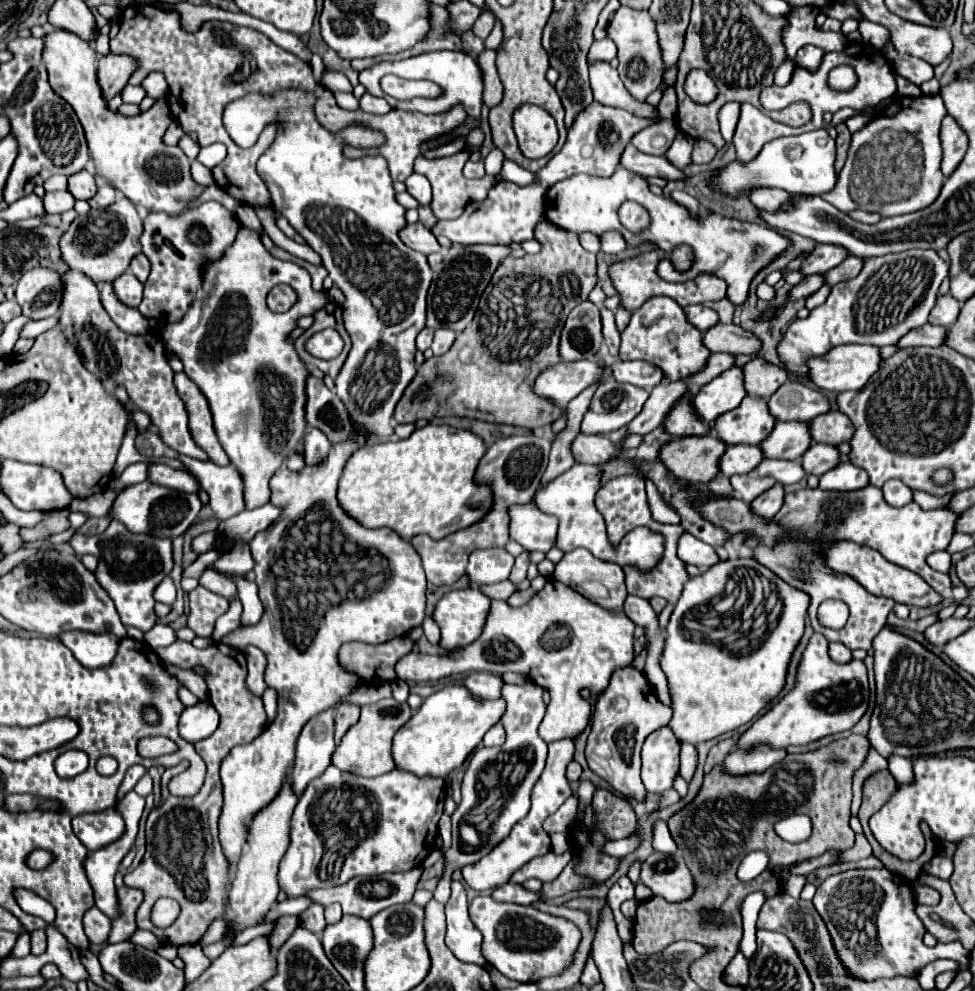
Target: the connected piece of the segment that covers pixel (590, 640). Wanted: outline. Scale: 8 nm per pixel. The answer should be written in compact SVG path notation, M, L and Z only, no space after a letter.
M550 578L546 582L546 586L540 592L536 592L530 598L530 602L526 602L522 608L514 608L508 602L492 600L492 606L490 606L490 612L488 612L480 638L462 650L462 658L454 660L454 658L448 658L446 654L428 656L428 654L420 654L420 652L410 652L396 662L394 670L396 670L396 678L406 680L406 682L408 680L430 682L430 680L438 680L438 678L444 678L450 674L460 674L460 672L492 672L498 676L502 676L506 672L522 673L530 682L546 686L550 690L552 698L550 698L550 704L547 705L544 720L540 724L540 736L549 744L554 740L566 738L566 736L576 738L584 730L588 716L590 716L590 704L580 696L580 690L582 688L590 688L592 692L606 690L614 670L626 668L632 662L634 628L636 628L634 622L628 616L624 616L624 612L604 610L602 606L576 594L576 590Z

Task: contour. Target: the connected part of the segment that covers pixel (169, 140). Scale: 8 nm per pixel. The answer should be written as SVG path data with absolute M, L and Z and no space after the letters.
M173 121L164 135L164 143L168 146L177 145L178 140L184 135L180 125Z

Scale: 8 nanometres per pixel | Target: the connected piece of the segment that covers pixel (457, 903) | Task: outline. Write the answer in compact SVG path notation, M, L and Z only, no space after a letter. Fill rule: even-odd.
M452 882L452 894L446 902L446 922L446 946L452 950L452 954L462 962L484 966L486 960L480 952L482 934L468 918L466 892L460 882Z

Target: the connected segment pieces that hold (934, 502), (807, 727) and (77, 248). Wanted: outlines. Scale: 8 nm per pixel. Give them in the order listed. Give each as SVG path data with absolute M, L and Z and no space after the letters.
M914 492L914 502L918 502L920 508L924 508L924 510L946 508L948 502L950 502L950 498L952 498L952 496L948 496L948 498L932 498L932 496L926 494L926 492Z
M812 634L802 660L798 664L798 672L796 672L796 684L794 688L778 702L774 704L764 716L760 716L736 742L736 748L742 750L750 750L756 746L770 746L770 748L788 748L788 746L806 746L810 742L816 742L824 736L830 734L840 734L850 730L854 724L858 724L858 720L864 716L864 712L868 710L868 676L866 676L866 666L862 660L850 660L848 664L838 664L828 656L828 640L822 634Z
M120 196L112 206L90 210L86 218L78 218L60 238L60 254L70 270L86 274L90 280L112 282L118 278L130 264L132 256L140 252L140 234L142 220L136 212L136 206L124 196Z

